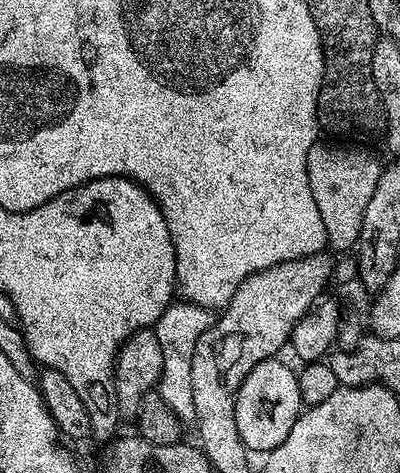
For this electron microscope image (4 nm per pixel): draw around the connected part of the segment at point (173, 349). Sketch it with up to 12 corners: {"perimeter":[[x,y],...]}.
{"perimeter":[[174,302],[155,331],[159,395],[182,422],[196,418],[191,362],[214,313]]}

